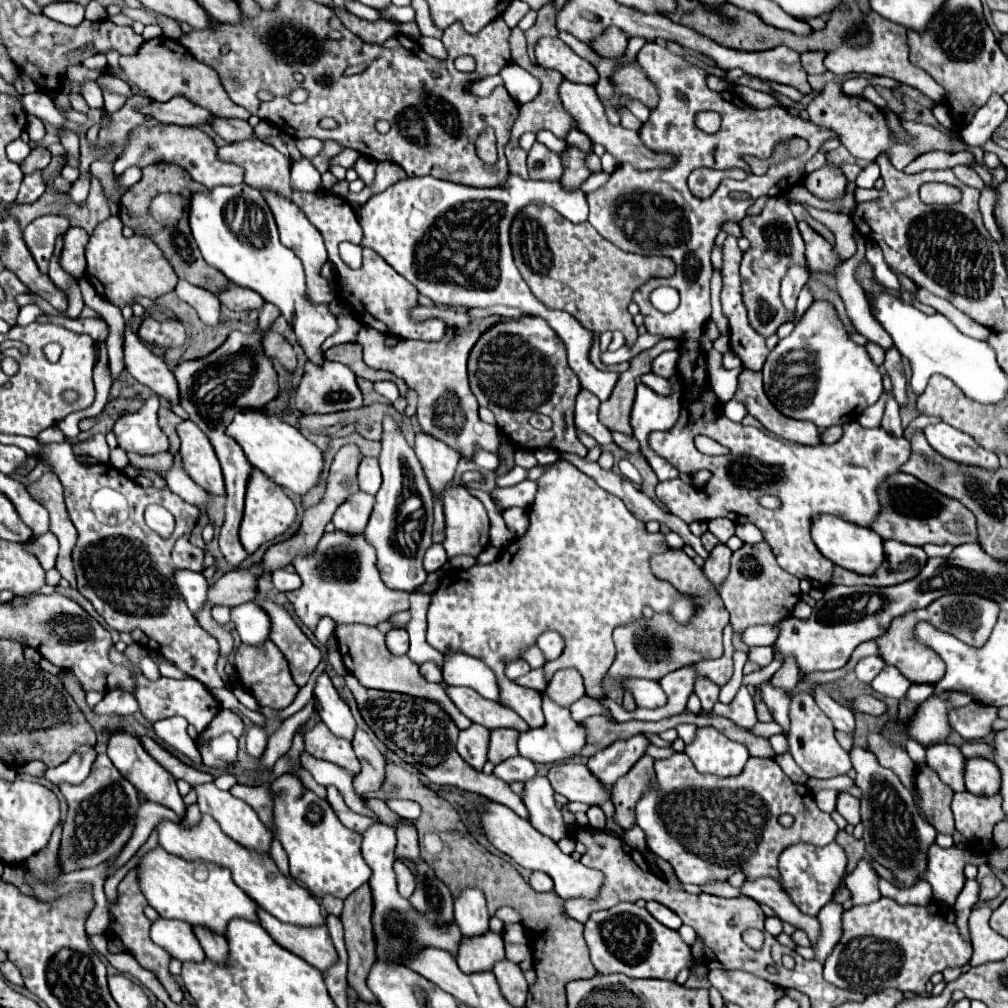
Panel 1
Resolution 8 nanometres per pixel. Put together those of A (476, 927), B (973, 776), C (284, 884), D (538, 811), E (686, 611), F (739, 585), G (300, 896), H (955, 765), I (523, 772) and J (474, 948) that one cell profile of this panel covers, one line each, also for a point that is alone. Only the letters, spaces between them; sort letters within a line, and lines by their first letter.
A
B
C G
D
E
F
H
I
J

